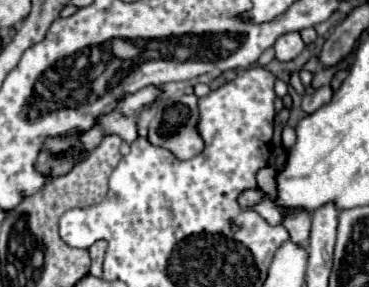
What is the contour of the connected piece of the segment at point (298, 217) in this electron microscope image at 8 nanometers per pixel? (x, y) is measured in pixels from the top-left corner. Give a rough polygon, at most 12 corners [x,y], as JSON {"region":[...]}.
{"region":[[283,210],[283,226],[291,240],[307,242],[311,214]]}

